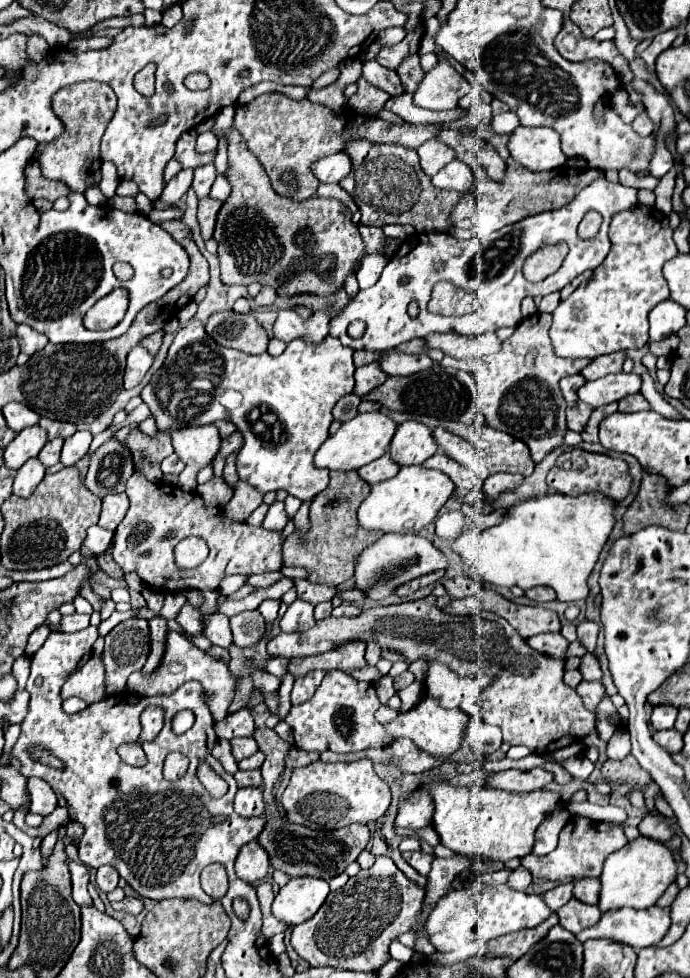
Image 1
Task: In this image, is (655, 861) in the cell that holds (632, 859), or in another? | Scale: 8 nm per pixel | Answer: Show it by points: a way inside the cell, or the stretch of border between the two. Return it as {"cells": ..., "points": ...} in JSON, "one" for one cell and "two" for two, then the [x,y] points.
{"cells":"one","points":[[644,853]]}

